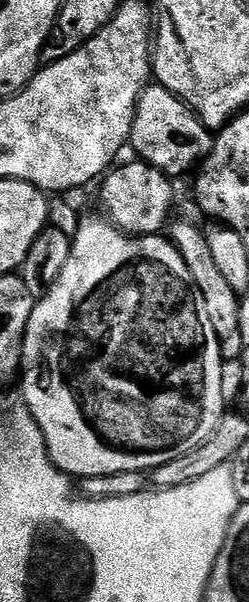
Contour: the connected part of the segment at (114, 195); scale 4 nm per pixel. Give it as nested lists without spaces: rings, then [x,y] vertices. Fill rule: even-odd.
[[[132,161],[126,166],[114,165],[104,175],[100,183],[101,206],[106,210],[104,213],[108,221],[125,234],[161,234],[166,229],[170,221],[169,213],[173,210],[173,186],[169,183],[172,182],[170,175],[155,168],[150,162]]]

